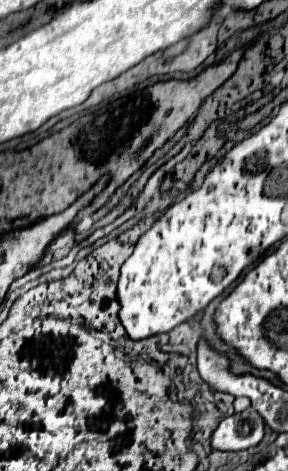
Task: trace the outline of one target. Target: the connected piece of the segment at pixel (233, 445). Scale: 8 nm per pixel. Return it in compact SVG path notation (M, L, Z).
M251 412L245 418L233 414L217 426L217 430L213 432L211 446L215 450L247 450L261 442L263 432L265 422L259 414Z

